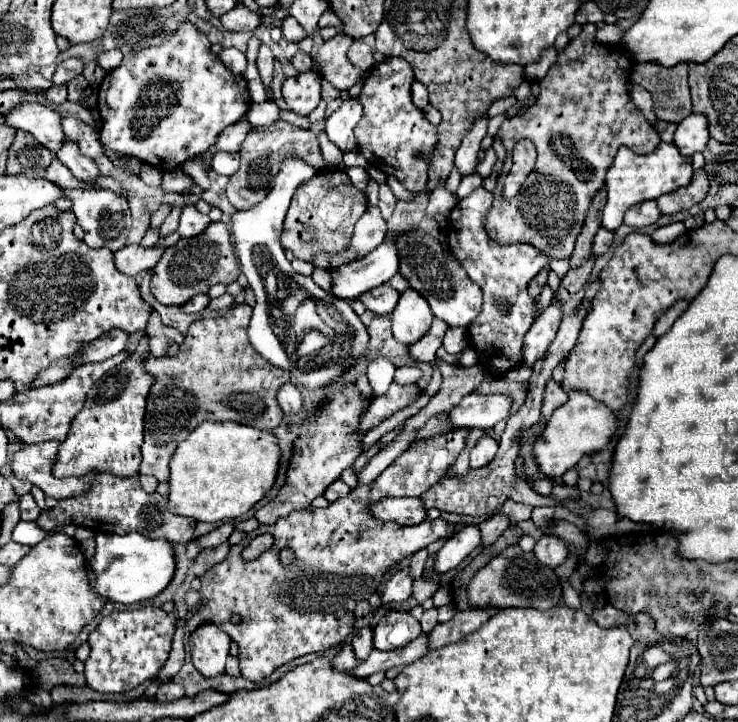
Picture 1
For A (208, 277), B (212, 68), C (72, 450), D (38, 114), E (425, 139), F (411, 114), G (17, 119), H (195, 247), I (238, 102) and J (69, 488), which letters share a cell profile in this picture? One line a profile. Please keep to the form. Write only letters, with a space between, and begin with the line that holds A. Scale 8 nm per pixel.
A H
B I
C
D G
E F
J

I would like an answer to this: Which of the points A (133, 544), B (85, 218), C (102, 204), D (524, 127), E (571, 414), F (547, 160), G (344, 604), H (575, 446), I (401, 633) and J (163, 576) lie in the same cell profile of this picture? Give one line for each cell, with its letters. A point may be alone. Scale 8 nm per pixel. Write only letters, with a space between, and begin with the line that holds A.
A J
B C
D F
E H
G
I

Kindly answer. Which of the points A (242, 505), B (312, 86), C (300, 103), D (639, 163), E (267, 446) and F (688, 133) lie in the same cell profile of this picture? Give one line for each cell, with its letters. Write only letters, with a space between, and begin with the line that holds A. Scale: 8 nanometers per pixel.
A E
B C
D
F

